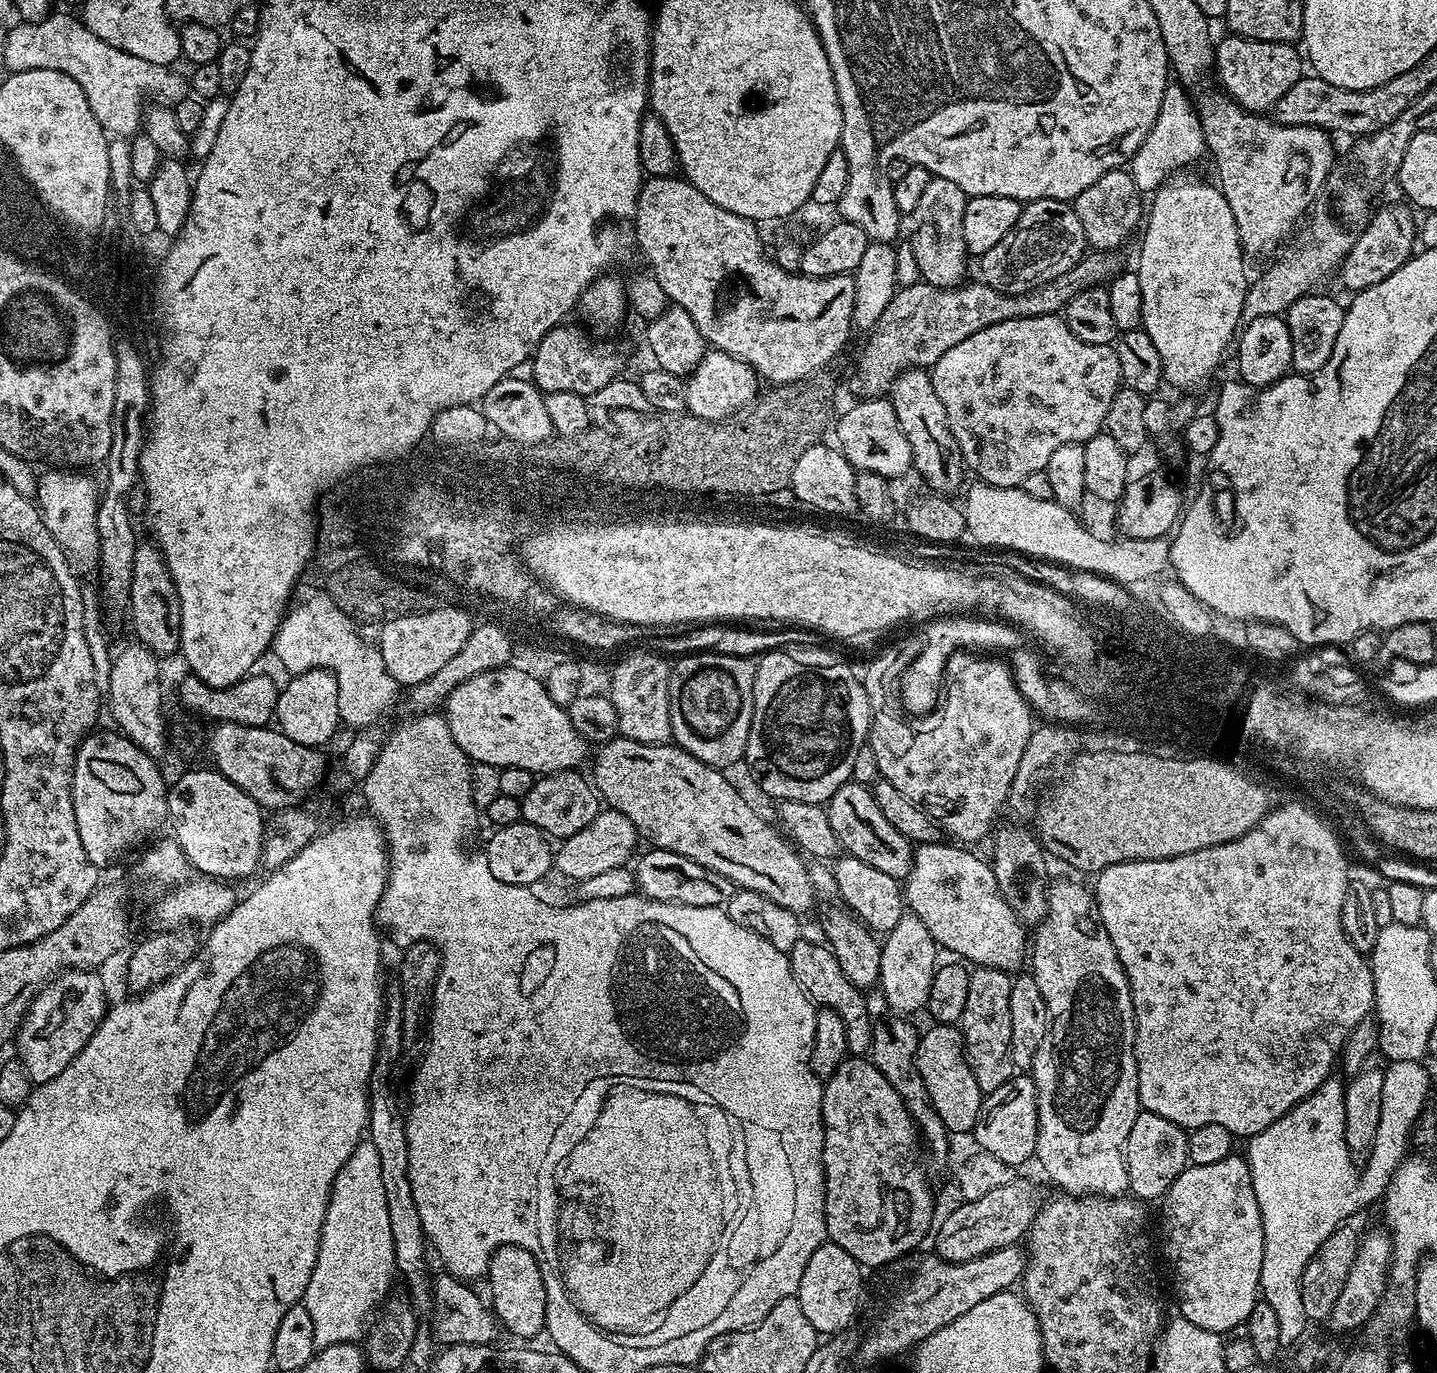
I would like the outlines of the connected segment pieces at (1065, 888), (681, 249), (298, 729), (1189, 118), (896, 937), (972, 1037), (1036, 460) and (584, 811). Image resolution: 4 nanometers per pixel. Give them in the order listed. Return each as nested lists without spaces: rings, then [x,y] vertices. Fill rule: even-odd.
[[[1052,880],[1048,889],[1048,905],[1041,924],[1035,925],[1036,937],[1030,940],[1030,974],[1034,982],[1038,982],[1038,990],[1042,990],[1042,998],[1046,998],[1048,1011],[1048,1035],[1044,1044],[1038,1046],[1038,1054],[1034,1054],[1034,1062],[1030,1075],[1036,1083],[1036,1101],[1038,1102],[1038,1142],[1035,1159],[1040,1160],[1044,1172],[1057,1184],[1057,1189],[1070,1196],[1110,1196],[1120,1198],[1128,1192],[1128,1171],[1124,1147],[1130,1138],[1130,1130],[1134,1127],[1134,1118],[1140,1113],[1140,1095],[1138,1094],[1138,1066],[1136,1065],[1136,1015],[1132,1009],[1132,991],[1128,985],[1126,974],[1122,970],[1122,962],[1118,962],[1118,954],[1114,950],[1114,942],[1110,942],[1110,934],[1106,934],[1106,926],[1096,914],[1096,902],[1091,891],[1088,892],[1076,880]]]
[[[679,175],[670,176],[648,176],[640,186],[640,193],[636,199],[636,214],[634,217],[634,240],[644,251],[644,256],[648,259],[650,274],[662,286],[662,290],[668,295],[671,303],[682,306],[690,318],[698,325],[698,330],[702,330],[702,338],[705,345],[711,346],[715,351],[730,354],[736,360],[746,362],[756,372],[757,377],[769,380],[769,385],[782,385],[786,383],[798,382],[808,375],[814,374],[818,370],[827,368],[837,359],[836,355],[844,348],[844,343],[848,340],[848,335],[854,332],[852,327],[852,315],[854,314],[854,282],[851,275],[831,276],[830,278],[814,278],[797,272],[787,272],[782,266],[776,264],[771,255],[764,253],[764,244],[760,241],[760,232],[757,221],[747,220],[738,214],[730,214],[730,210],[722,210],[722,206],[714,206],[702,190],[695,188],[689,180],[681,178]]]
[[[325,668],[306,670],[291,677],[289,684],[279,689],[275,711],[275,723],[279,731],[294,742],[305,744],[308,748],[319,749],[339,728],[342,728],[340,707],[338,706],[338,682],[332,672]]]
[[[1169,83],[1168,89],[1162,94],[1162,106],[1158,106],[1158,118],[1154,118],[1154,126],[1150,134],[1144,136],[1142,146],[1132,153],[1130,161],[1130,171],[1134,178],[1134,186],[1138,186],[1141,194],[1155,193],[1156,189],[1179,170],[1184,170],[1187,164],[1192,164],[1200,155],[1208,152],[1206,138],[1202,134],[1202,122],[1200,113],[1194,107],[1194,100],[1191,100],[1184,92],[1185,89],[1179,83]]]
[[[906,914],[883,937],[880,945],[880,979],[879,991],[884,993],[886,1002],[892,1007],[897,1016],[911,1017],[925,1007],[930,998],[930,982],[934,982],[934,973],[938,967],[938,945],[935,938],[922,926],[917,916]]]
[[[973,967],[970,971],[970,991],[966,997],[966,1010],[959,1022],[964,1039],[964,1053],[978,1082],[981,1093],[998,1090],[1014,1074],[1010,1058],[1010,990],[1013,977],[997,968]]]
[[[1063,315],[1055,316],[1027,316],[1026,318],[1014,318],[1006,322],[998,322],[994,326],[986,326],[986,330],[978,330],[978,334],[970,334],[958,346],[953,346],[938,358],[938,362],[930,369],[932,385],[942,401],[946,410],[946,422],[954,434],[954,442],[958,442],[958,450],[962,454],[964,463],[969,473],[977,472],[979,479],[990,486],[1002,486],[1003,488],[1019,488],[1027,485],[1028,476],[1035,472],[1043,473],[1050,462],[1050,454],[1058,450],[1058,446],[1067,444],[1082,444],[1094,438],[1105,427],[1104,419],[1110,410],[1110,402],[1114,402],[1114,394],[1122,381],[1118,370],[1118,354],[1112,344],[1087,344],[1078,338],[1070,330],[1070,326],[1064,320]]]
[[[576,770],[549,772],[536,778],[529,792],[520,800],[521,821],[542,830],[549,838],[572,836],[588,826],[602,811],[602,800],[593,781],[580,774]]]

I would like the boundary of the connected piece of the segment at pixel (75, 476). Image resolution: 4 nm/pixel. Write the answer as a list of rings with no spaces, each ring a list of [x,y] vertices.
[[[48,470],[36,481],[34,503],[50,534],[73,561],[95,561],[100,554],[99,532],[96,525],[98,486],[80,470]]]

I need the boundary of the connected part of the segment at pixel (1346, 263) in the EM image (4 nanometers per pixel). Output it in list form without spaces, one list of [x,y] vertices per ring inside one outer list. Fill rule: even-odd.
[[[1399,203],[1388,204],[1385,208],[1377,207],[1373,211],[1358,242],[1354,242],[1348,257],[1341,262],[1338,277],[1349,288],[1349,293],[1361,292],[1382,282],[1382,278],[1390,278],[1394,270],[1401,268],[1414,255],[1418,244],[1418,220],[1412,217],[1413,209],[1407,203]]]

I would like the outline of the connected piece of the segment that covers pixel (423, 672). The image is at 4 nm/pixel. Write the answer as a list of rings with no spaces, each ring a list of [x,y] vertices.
[[[457,606],[432,608],[428,612],[409,612],[406,616],[393,616],[383,621],[384,629],[380,632],[378,647],[382,654],[382,662],[386,662],[386,670],[396,679],[397,685],[411,686],[418,682],[426,682],[430,674],[438,674],[454,654],[466,646],[466,638],[470,638],[474,627],[471,620]]]

